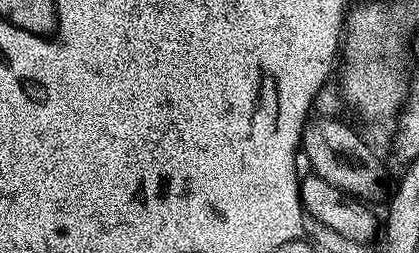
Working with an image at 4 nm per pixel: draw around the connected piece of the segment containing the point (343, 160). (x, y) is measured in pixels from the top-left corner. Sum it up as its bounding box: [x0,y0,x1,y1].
[301,116,381,203]

